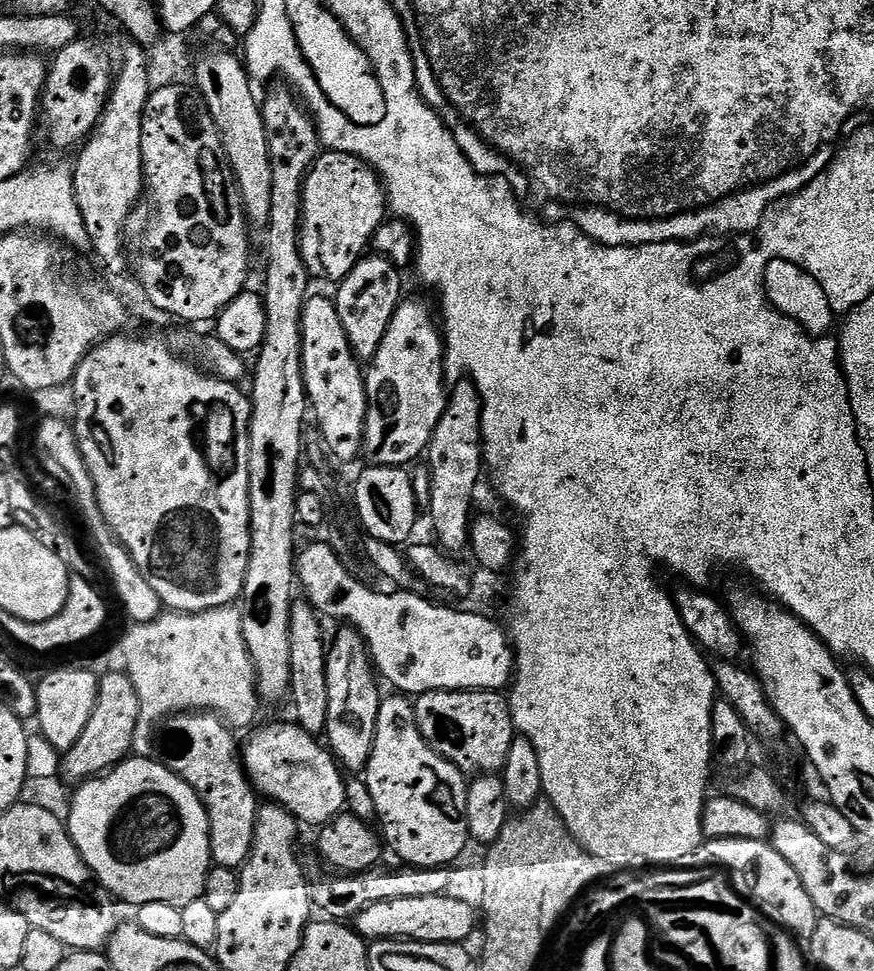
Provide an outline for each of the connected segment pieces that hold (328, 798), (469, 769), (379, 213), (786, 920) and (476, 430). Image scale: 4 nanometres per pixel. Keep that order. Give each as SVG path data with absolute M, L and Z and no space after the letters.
M295 722L272 724L269 728L257 727L252 737L242 744L242 765L252 787L265 801L280 804L301 825L309 824L319 830L341 815L346 808L345 773L335 757L317 737Z
M499 691L424 692L415 697L414 707L416 725L424 741L458 771L472 778L503 773L514 739L514 725L512 709Z
M331 150L321 151L320 155L317 156L312 164L311 170L308 171L307 178L304 180L302 218L304 220L300 223L300 253L302 254L302 262L308 267L309 277L316 279L317 276L320 280L333 280L333 282L342 281L346 278L346 274L350 274L350 270L354 270L356 263L364 259L372 243L373 234L376 233L378 226L383 224L386 219L386 193L384 190L384 182L377 176L374 169L358 156L351 156L345 152L334 152Z
M718 838L708 840L703 845L702 852L714 863L721 864L732 872L744 872L745 878L748 879L747 895L751 903L793 937L804 942L811 941L821 917L814 902L810 902L810 894L806 894L806 886L802 886L802 878L798 878L794 866L790 866L790 862L786 862L786 858L778 854L771 842L750 838Z
M469 379L455 383L449 393L446 410L439 419L438 426L432 435L431 442L426 453L426 465L431 476L431 506L428 514L434 522L435 534L439 547L451 555L459 555L460 551L467 549L469 545L468 529L471 525L472 496L478 486L481 474L484 474L483 463L483 436L481 434L481 414L483 404L480 392L476 384Z

